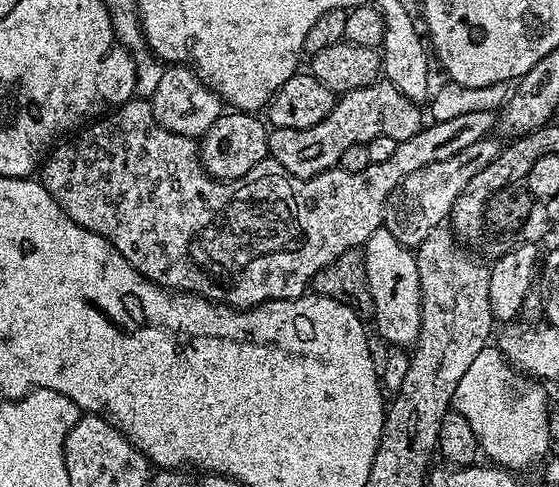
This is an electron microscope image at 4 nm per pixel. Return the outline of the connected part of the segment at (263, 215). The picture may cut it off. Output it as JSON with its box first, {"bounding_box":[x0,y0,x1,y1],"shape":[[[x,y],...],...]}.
{"bounding_box":[39,99,495,309],"shape":[[[134,99],[123,103],[118,109],[106,112],[100,119],[86,124],[76,135],[62,140],[46,156],[40,166],[39,180],[55,199],[55,203],[59,203],[61,210],[72,221],[111,242],[119,251],[119,255],[123,255],[123,259],[127,259],[127,263],[131,263],[131,267],[135,267],[135,271],[139,271],[139,275],[143,275],[148,281],[162,285],[164,289],[194,293],[200,297],[206,297],[209,301],[216,301],[219,305],[230,305],[232,309],[253,309],[268,301],[304,297],[312,286],[309,284],[312,281],[314,284],[327,266],[338,261],[347,251],[361,249],[365,241],[371,239],[373,232],[382,228],[385,206],[389,203],[390,195],[399,187],[399,183],[403,183],[413,173],[428,170],[431,163],[461,156],[463,151],[467,151],[467,147],[471,147],[471,143],[479,143],[483,138],[490,136],[494,132],[493,125],[495,129],[494,111],[471,111],[455,119],[433,121],[422,127],[415,135],[411,135],[411,139],[397,142],[395,155],[391,155],[391,159],[385,160],[384,163],[370,163],[363,171],[343,171],[338,167],[323,171],[314,177],[296,177],[284,169],[274,157],[268,156],[263,159],[263,163],[255,163],[255,167],[237,181],[214,181],[209,176],[209,172],[201,166],[201,151],[198,142],[187,135],[175,135],[167,131],[167,127],[160,125],[155,119],[152,100]]]}

